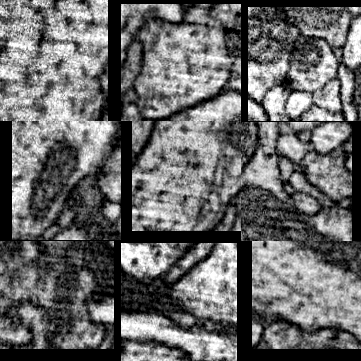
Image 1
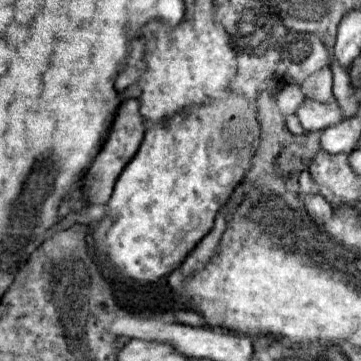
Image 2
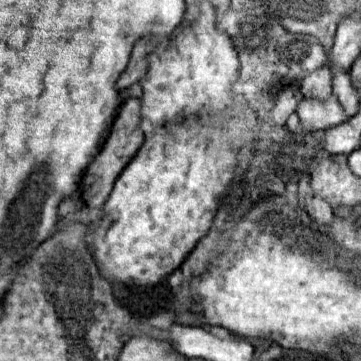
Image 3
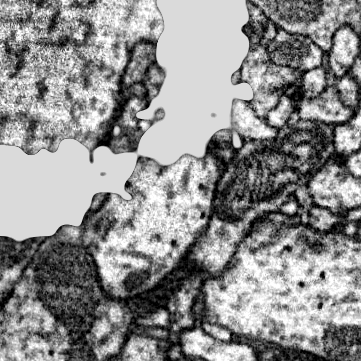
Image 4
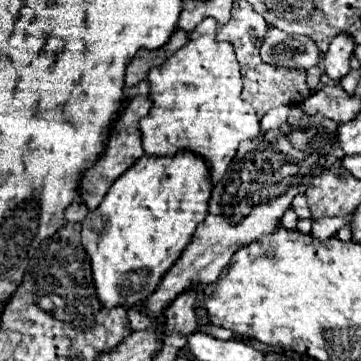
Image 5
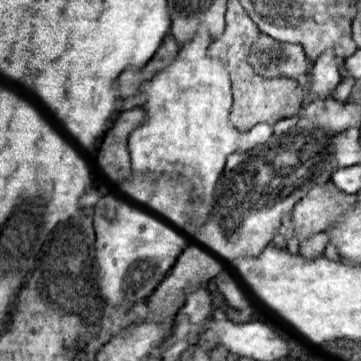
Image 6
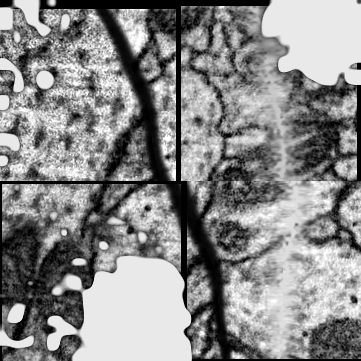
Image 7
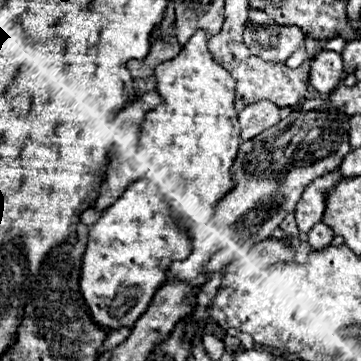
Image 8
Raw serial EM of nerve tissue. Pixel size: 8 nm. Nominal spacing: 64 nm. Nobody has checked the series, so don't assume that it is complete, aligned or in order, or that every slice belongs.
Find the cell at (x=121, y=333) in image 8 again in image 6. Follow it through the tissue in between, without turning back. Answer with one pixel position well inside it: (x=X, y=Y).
(x=139, y=313)

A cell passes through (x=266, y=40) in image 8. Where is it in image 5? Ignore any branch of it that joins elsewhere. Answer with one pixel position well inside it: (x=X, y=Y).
(x=281, y=50)

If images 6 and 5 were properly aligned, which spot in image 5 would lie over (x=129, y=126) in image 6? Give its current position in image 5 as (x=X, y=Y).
(x=139, y=114)

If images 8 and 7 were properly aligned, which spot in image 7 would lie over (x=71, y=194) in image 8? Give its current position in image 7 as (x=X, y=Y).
(x=81, y=195)

